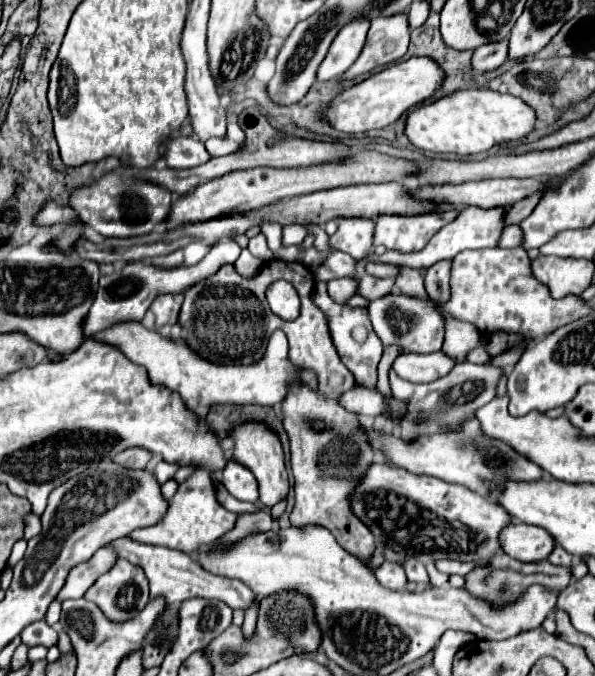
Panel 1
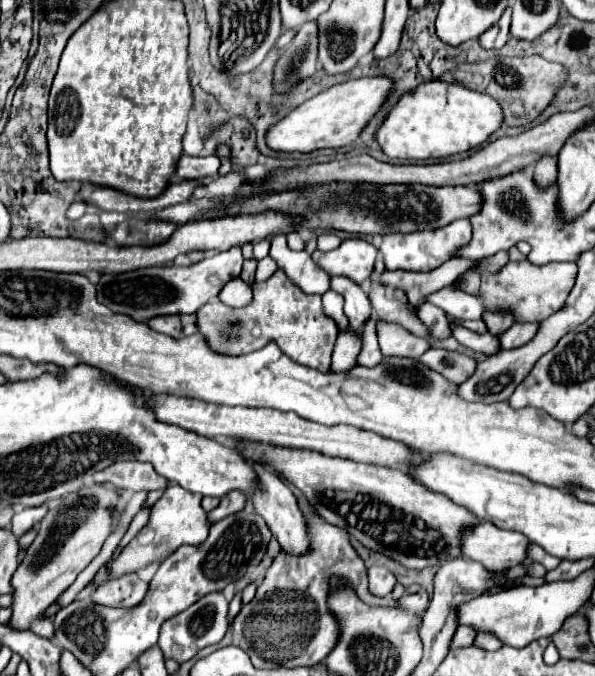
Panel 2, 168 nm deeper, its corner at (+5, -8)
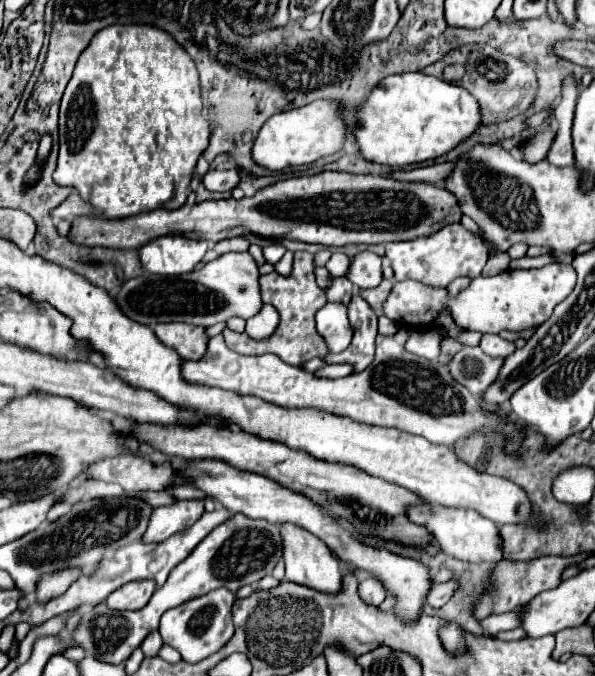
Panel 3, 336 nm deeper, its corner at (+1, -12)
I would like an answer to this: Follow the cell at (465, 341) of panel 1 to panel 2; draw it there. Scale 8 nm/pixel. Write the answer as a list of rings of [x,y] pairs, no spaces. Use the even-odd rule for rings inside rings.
[[[449,322],[449,326],[451,326],[451,336],[459,344],[463,344],[463,346],[475,350],[475,352],[483,352],[483,354],[491,356],[491,354],[495,354],[499,350],[497,338],[491,336],[489,332],[487,334],[477,334],[477,332],[473,332],[473,330],[469,330],[469,328],[461,326],[461,324],[455,324],[455,322]]]

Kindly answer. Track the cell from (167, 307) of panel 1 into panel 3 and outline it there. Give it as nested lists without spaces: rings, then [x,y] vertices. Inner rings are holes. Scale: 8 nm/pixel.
[[[157,324],[155,334],[165,346],[175,348],[183,360],[201,360],[205,356],[209,342],[205,326]]]

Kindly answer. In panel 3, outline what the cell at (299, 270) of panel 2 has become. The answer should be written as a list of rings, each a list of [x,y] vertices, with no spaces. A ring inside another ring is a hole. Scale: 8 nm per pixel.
[[[333,278],[333,288],[329,288],[327,300],[329,302],[339,302],[339,304],[349,304],[353,298],[353,284],[347,278]]]

